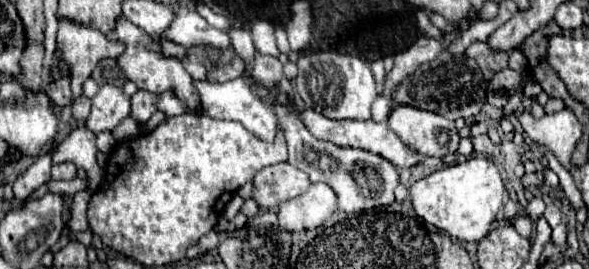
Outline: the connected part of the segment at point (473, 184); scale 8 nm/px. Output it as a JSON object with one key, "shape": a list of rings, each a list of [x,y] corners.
{"shape":[[[472,157],[472,159],[464,159],[456,165],[448,165],[424,179],[418,179],[412,187],[410,187],[410,197],[414,199],[412,207],[416,211],[416,215],[420,219],[424,219],[426,223],[434,225],[436,229],[448,233],[452,239],[456,241],[480,241],[482,237],[488,235],[492,221],[496,219],[496,213],[502,205],[502,197],[504,197],[504,183],[502,177],[498,173],[498,167],[486,159],[486,157]]]}

